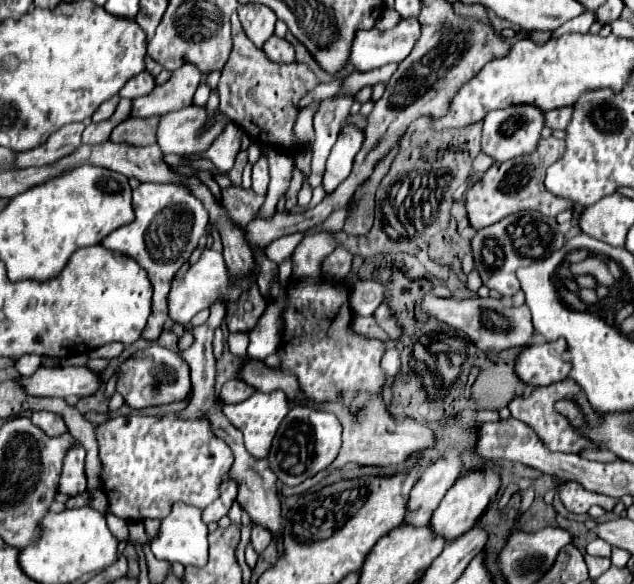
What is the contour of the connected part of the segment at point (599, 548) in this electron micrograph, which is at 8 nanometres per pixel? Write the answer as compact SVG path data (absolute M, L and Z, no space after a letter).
M595 539L595 541L591 541L591 543L587 545L587 553L589 553L589 555L595 555L595 557L609 557L609 555L611 555L611 547L609 547L605 541Z

